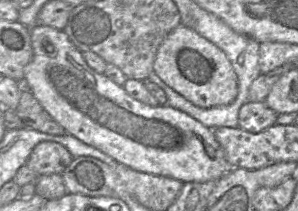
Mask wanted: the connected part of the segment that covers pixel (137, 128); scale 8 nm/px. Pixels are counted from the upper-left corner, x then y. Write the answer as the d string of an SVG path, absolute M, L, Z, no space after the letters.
M36 24L30 28L32 60L24 68L23 87L32 92L43 108L66 132L111 156L118 163L157 176L182 182L217 181L232 170L217 142L214 130L178 109L168 105L151 107L132 98L120 85L91 69L82 52L63 30Z

